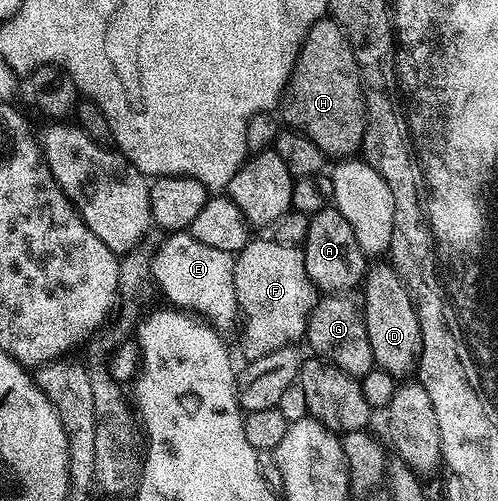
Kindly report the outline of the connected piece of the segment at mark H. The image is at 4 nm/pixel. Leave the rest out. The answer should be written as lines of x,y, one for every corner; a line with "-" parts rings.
330,17
318,19
305,33
299,56
287,78
281,119
288,128
301,131
321,149
324,156
342,161
354,156
363,145
365,104
359,66
347,34

